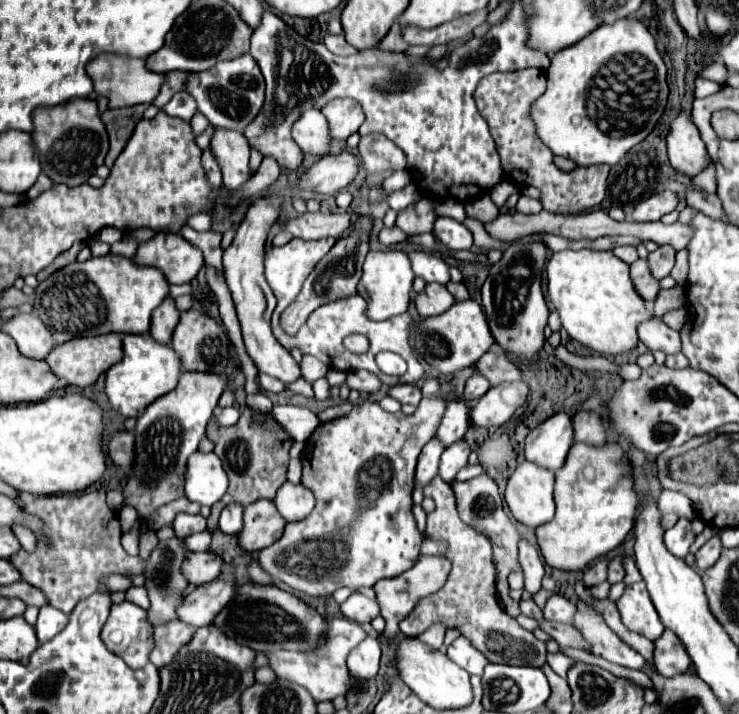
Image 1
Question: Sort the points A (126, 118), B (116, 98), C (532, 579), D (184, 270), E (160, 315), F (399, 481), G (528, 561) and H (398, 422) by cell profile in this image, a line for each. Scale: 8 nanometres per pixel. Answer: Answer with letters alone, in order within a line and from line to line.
A
B
C G
D
E
F H

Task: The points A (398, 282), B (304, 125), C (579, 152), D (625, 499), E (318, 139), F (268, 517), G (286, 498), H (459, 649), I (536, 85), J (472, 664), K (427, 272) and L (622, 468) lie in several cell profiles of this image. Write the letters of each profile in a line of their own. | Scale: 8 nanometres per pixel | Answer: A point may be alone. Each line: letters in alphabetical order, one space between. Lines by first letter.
A
B E
C
D L
F
G
H J
I
K

